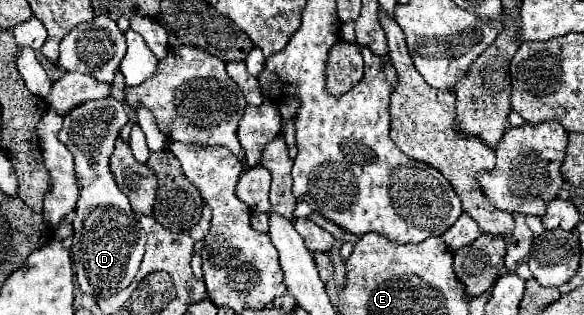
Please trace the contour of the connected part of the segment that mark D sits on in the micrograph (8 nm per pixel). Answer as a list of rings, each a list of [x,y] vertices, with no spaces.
[[[106,97],[74,107],[68,115],[64,115],[64,125],[58,133],[58,139],[74,155],[76,179],[80,187],[72,235],[74,243],[70,251],[76,267],[76,281],[84,295],[114,295],[122,291],[134,279],[144,257],[146,233],[134,215],[128,197],[118,189],[108,169],[114,141],[126,123],[128,115],[124,105],[112,97]]]

